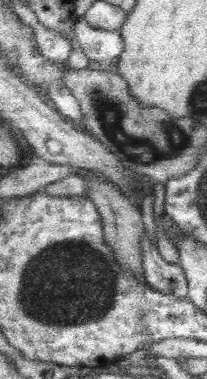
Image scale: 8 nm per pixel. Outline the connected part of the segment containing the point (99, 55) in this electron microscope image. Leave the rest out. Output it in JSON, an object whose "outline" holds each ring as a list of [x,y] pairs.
{"outline":[[[85,16],[79,17],[77,22],[77,38],[81,48],[87,52],[91,60],[109,63],[125,52],[125,37],[121,30],[110,31],[93,27]]]}

